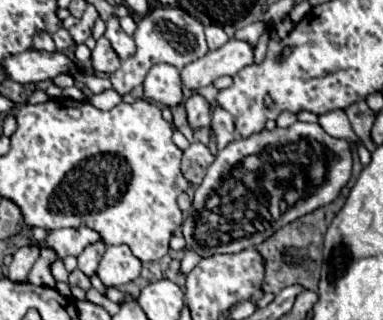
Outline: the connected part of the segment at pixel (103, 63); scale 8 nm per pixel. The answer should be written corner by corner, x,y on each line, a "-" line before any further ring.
103,36
97,40
97,46
95,46
93,54
91,54
91,66
97,72
109,72
109,74
121,66
121,60
117,58
117,54
111,48
109,40
103,38

